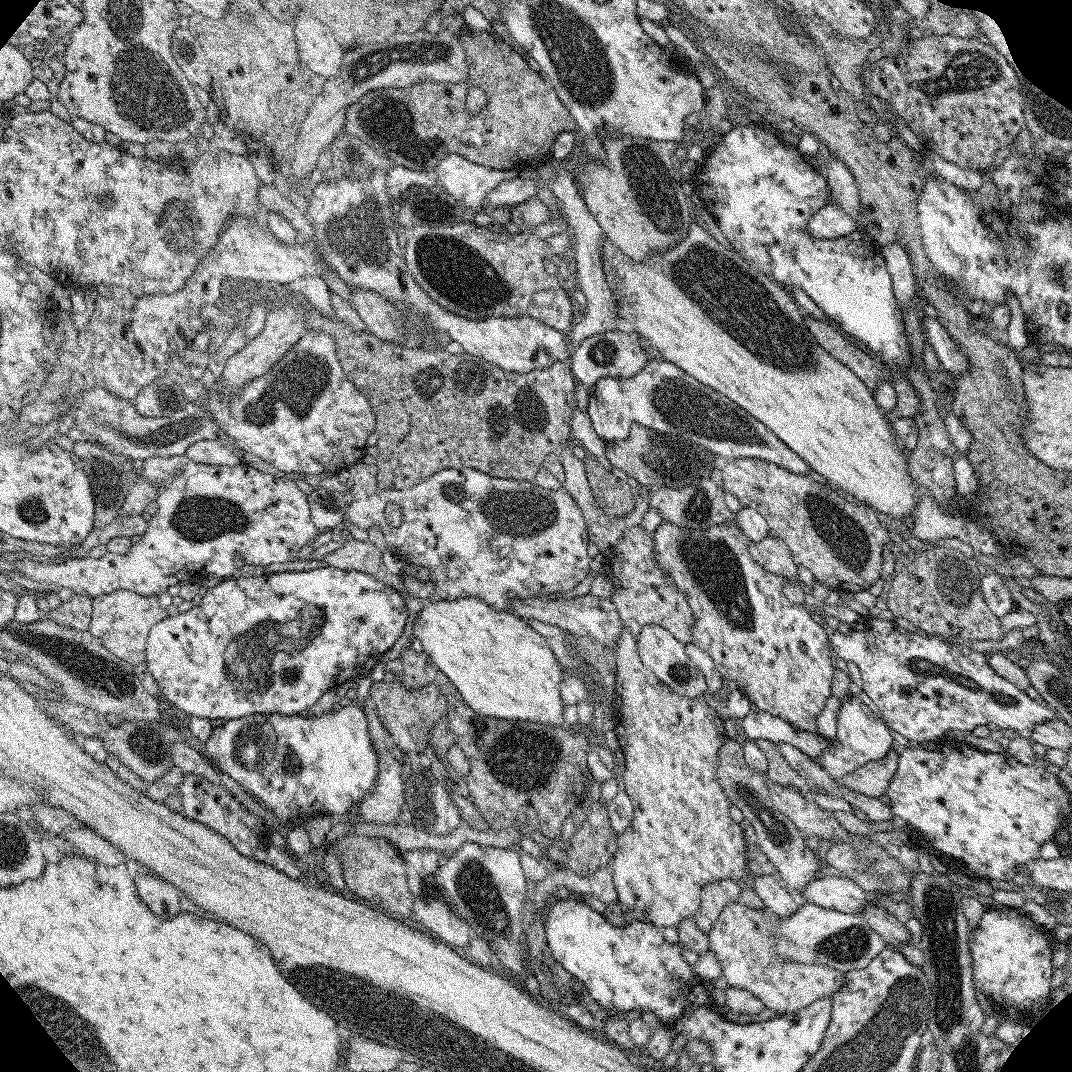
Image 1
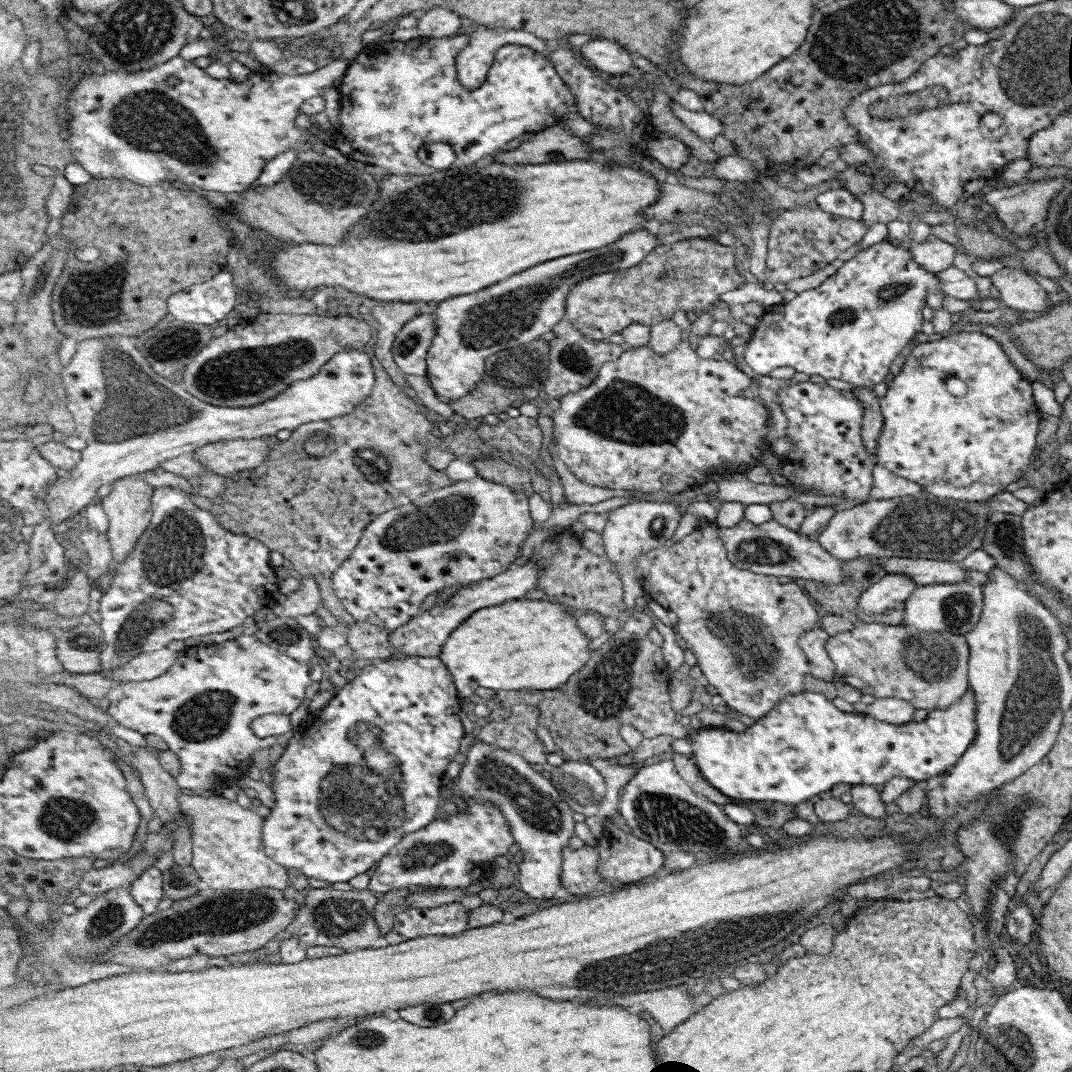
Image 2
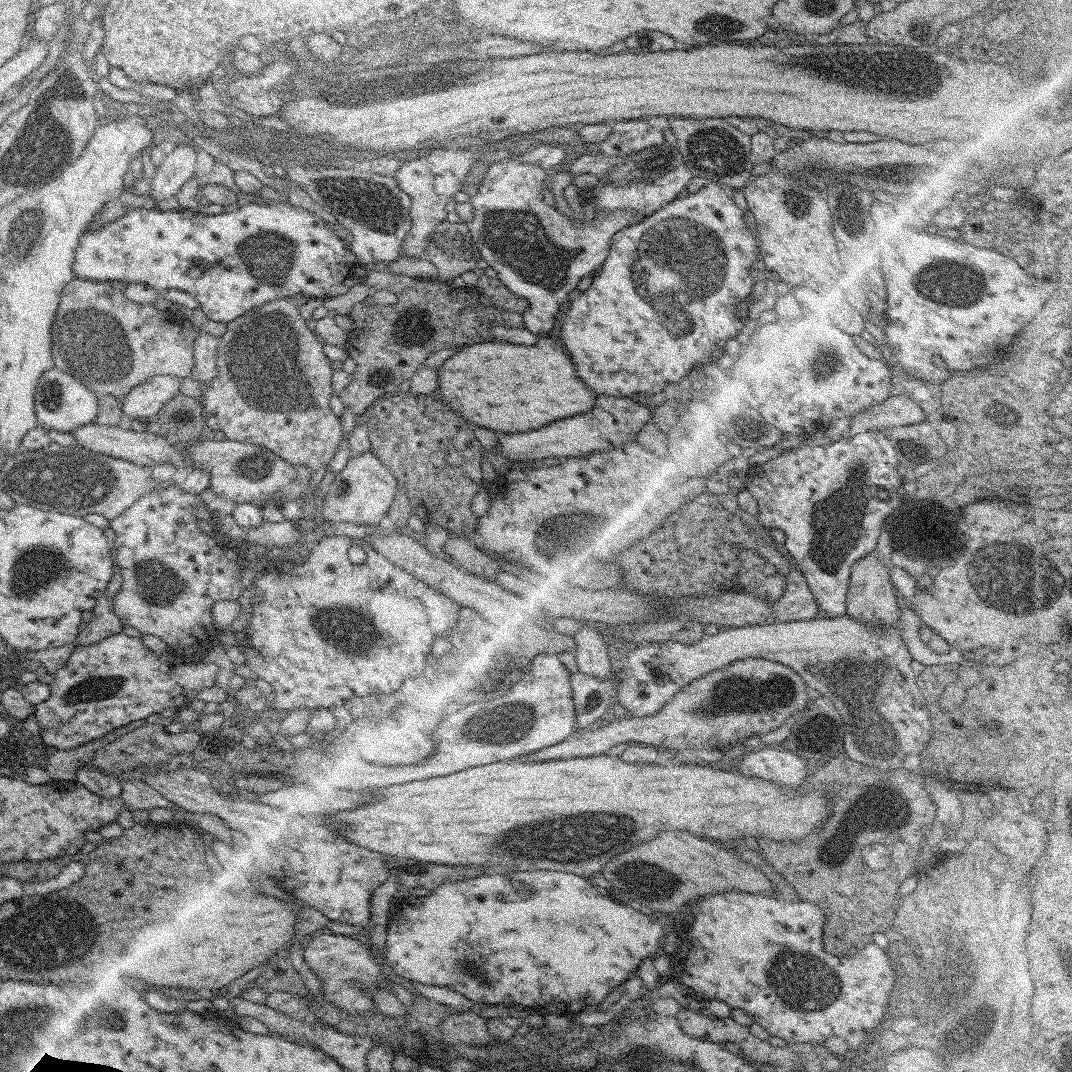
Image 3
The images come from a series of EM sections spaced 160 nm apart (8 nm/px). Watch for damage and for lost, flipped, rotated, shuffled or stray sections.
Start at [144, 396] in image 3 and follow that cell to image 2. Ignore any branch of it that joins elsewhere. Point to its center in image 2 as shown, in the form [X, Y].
[892, 591]

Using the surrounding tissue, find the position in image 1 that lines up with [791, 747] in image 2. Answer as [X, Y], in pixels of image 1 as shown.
[631, 966]

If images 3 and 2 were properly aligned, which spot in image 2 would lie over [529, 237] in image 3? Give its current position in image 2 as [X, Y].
[521, 809]

